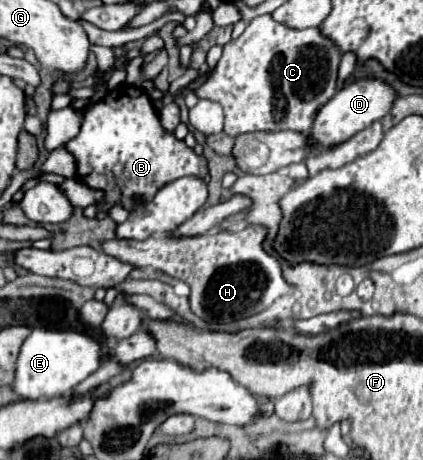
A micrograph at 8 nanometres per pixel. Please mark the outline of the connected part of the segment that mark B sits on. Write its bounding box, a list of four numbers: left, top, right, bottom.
[65,83,209,219]

